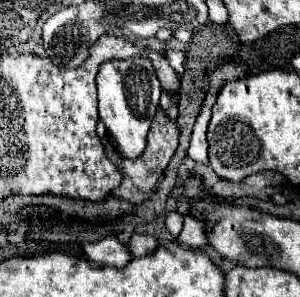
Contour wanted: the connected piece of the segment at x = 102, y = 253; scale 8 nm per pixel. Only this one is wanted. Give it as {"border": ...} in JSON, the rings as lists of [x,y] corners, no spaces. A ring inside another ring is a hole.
{"border":[[[108,235],[96,243],[86,243],[84,255],[100,265],[112,265],[112,267],[126,267],[126,263],[134,259],[126,243],[118,241],[114,235]]]}

